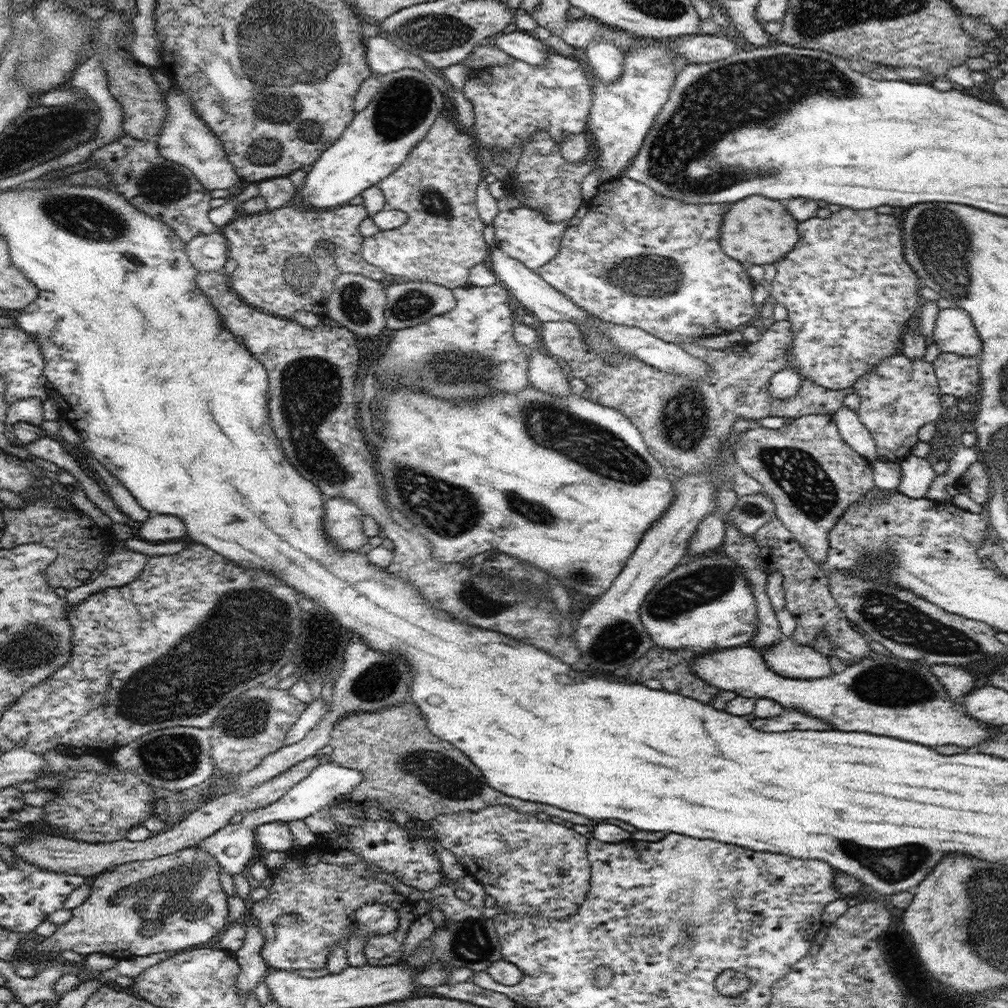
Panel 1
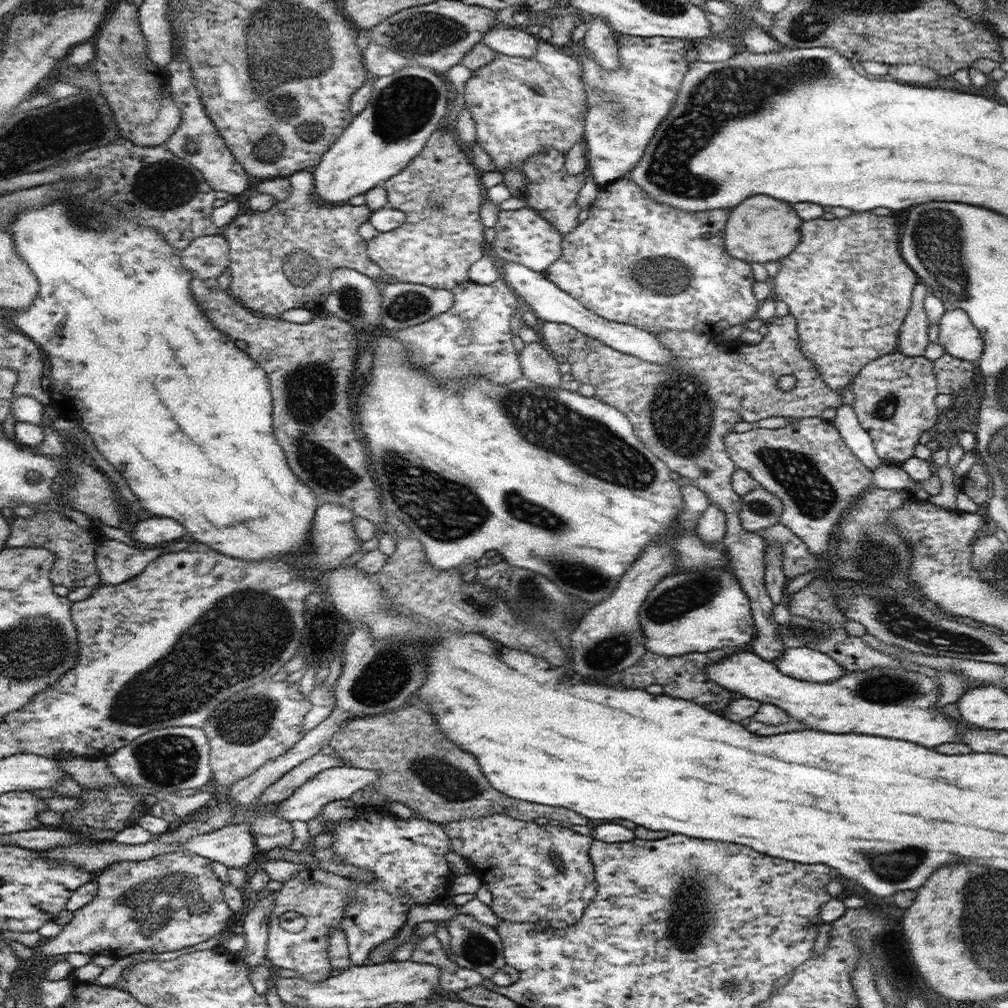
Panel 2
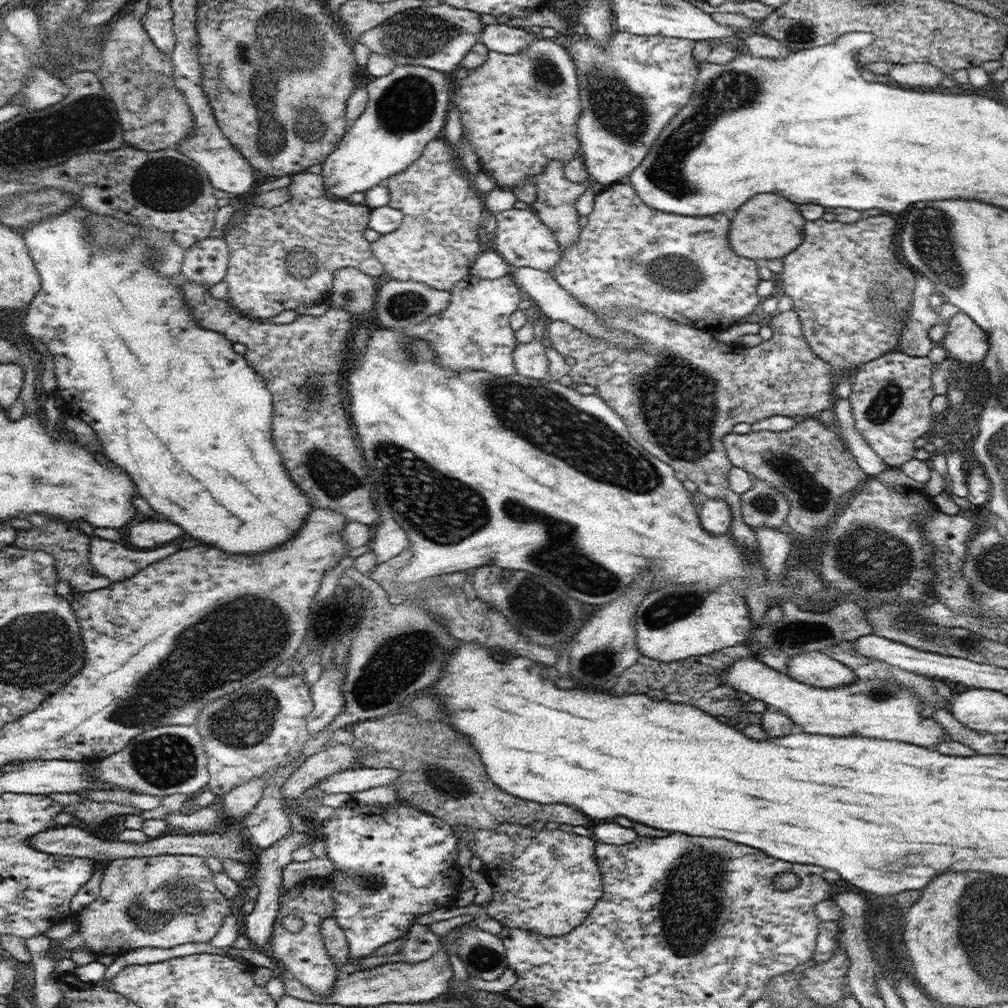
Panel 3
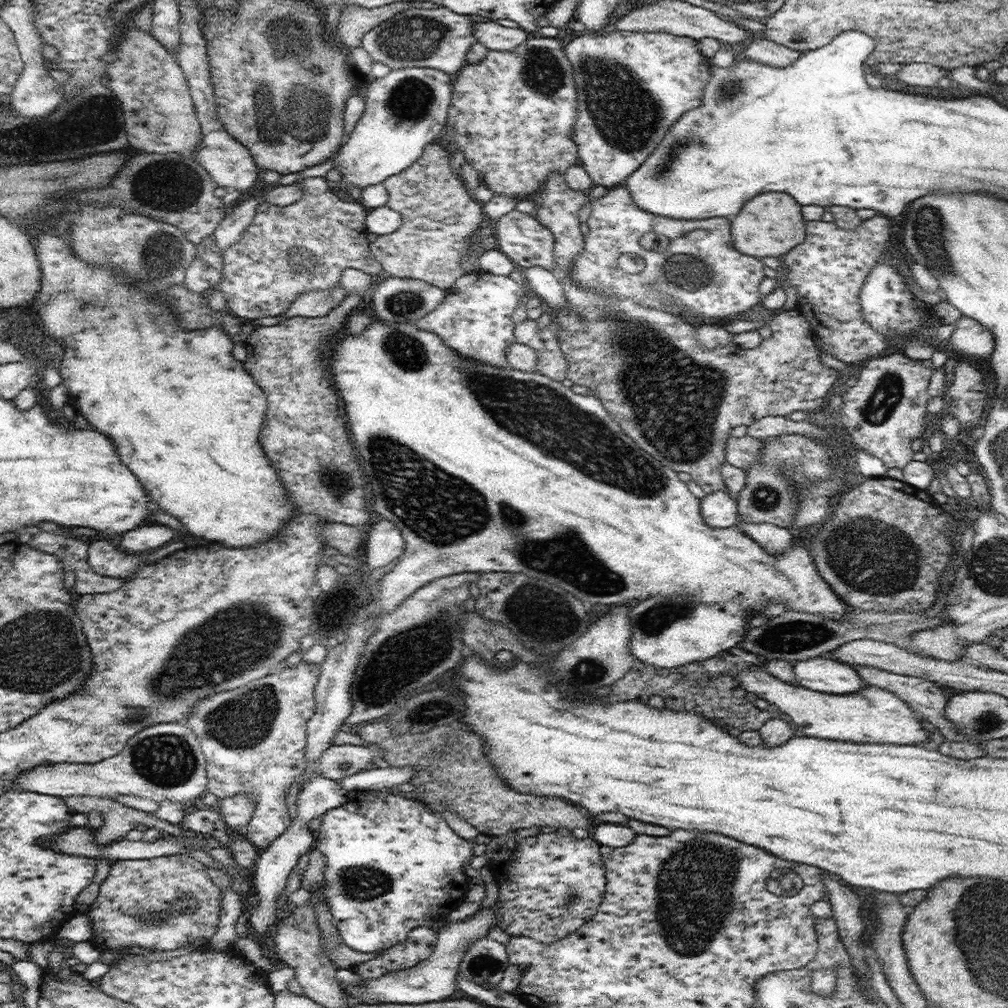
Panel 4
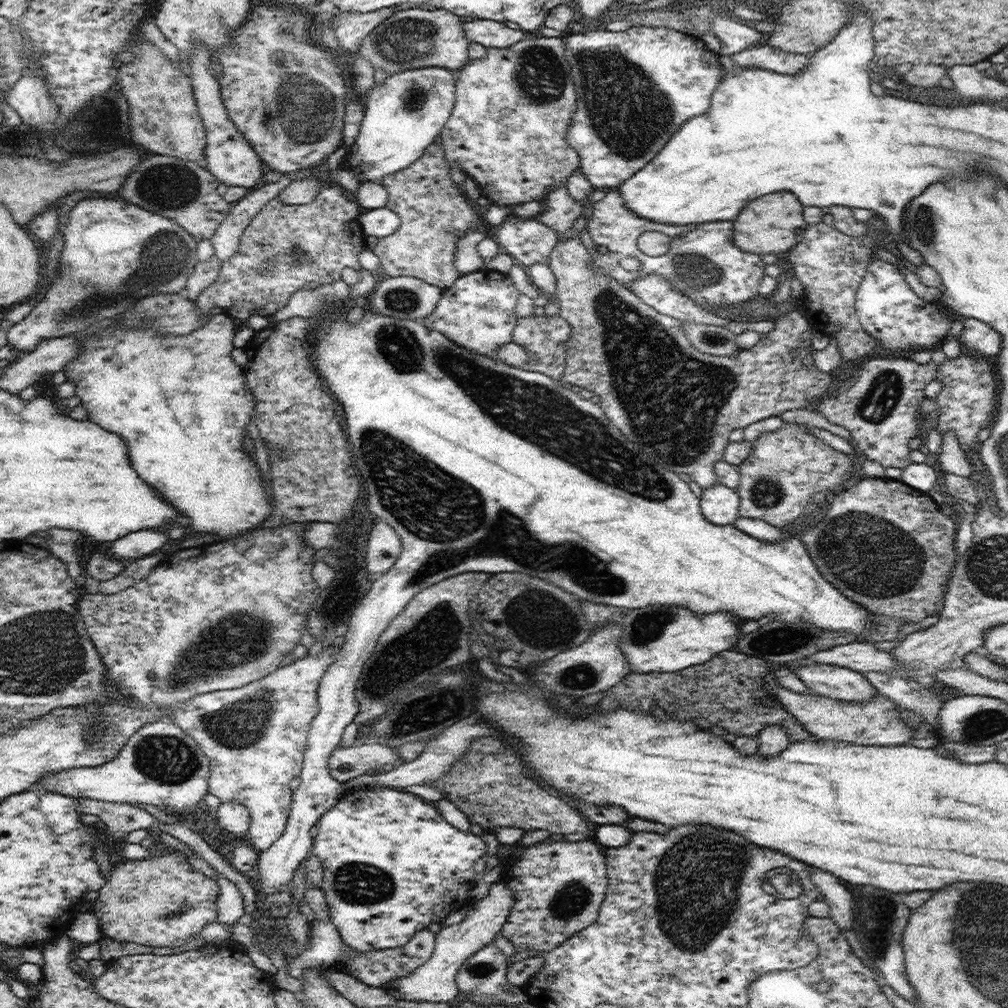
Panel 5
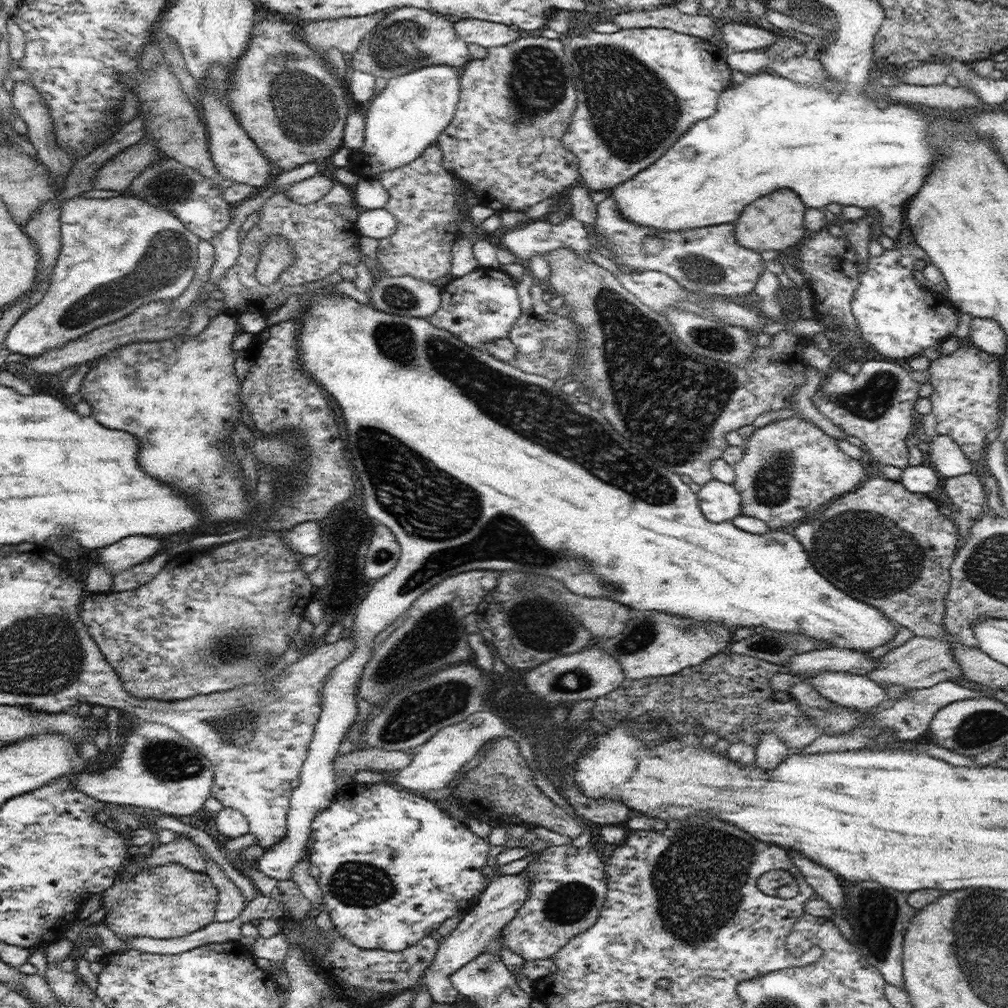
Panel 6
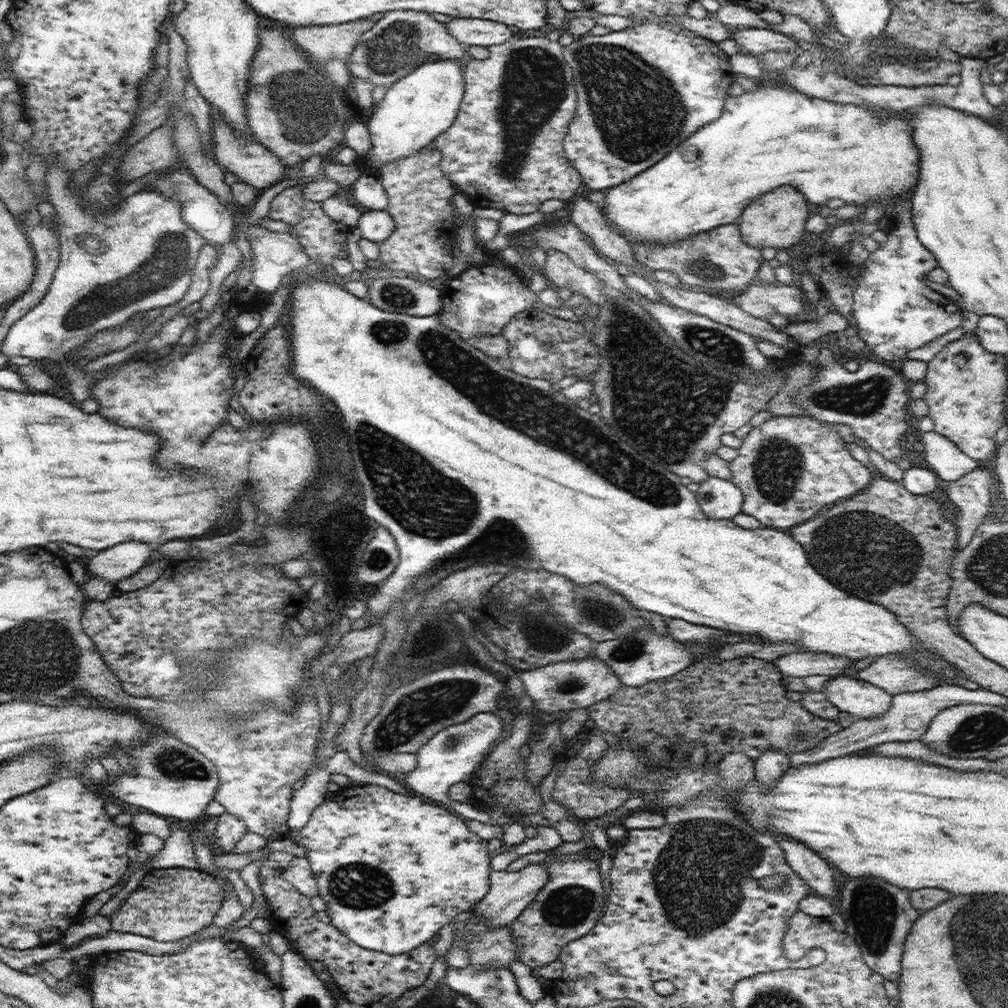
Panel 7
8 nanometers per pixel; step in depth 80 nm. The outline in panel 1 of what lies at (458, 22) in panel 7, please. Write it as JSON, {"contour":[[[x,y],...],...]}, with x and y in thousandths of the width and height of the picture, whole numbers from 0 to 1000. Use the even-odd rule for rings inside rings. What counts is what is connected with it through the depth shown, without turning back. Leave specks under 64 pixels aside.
{"contour":[[[512,30],[507,34],[490,34],[490,45],[502,52],[510,59],[514,59],[530,65],[543,63],[545,48],[541,42],[526,36],[522,31]]]}

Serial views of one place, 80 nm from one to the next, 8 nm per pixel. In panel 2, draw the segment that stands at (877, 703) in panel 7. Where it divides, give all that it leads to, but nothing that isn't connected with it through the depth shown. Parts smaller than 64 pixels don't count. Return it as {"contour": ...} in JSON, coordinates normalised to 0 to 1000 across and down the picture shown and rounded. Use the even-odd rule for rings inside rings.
{"contour":[[[804,641],[779,643],[768,659],[780,671],[806,677],[825,677],[837,671],[840,665],[823,650]]]}

